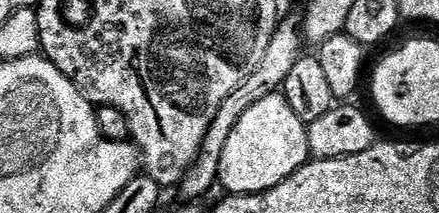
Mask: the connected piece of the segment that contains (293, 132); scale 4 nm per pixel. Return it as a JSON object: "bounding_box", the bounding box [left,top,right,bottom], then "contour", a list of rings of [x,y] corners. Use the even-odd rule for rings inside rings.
{"bounding_box":[217,121,310,195],"contour":[[[242,121],[231,129],[217,162],[217,183],[225,186],[230,195],[254,195],[279,185],[303,164],[310,162],[306,139],[306,124],[293,123],[249,123]]]}

